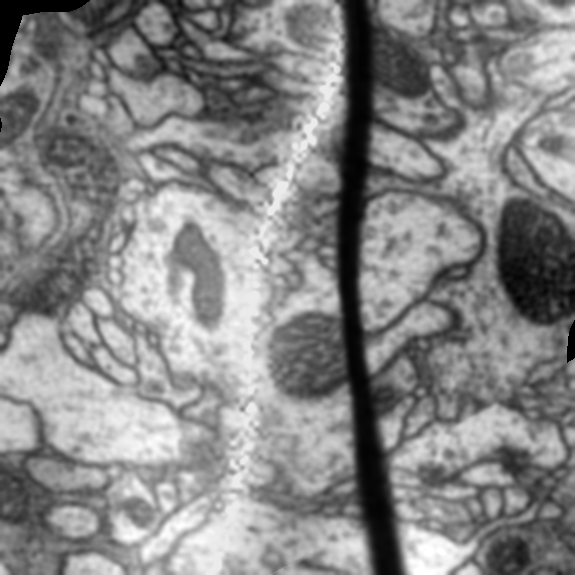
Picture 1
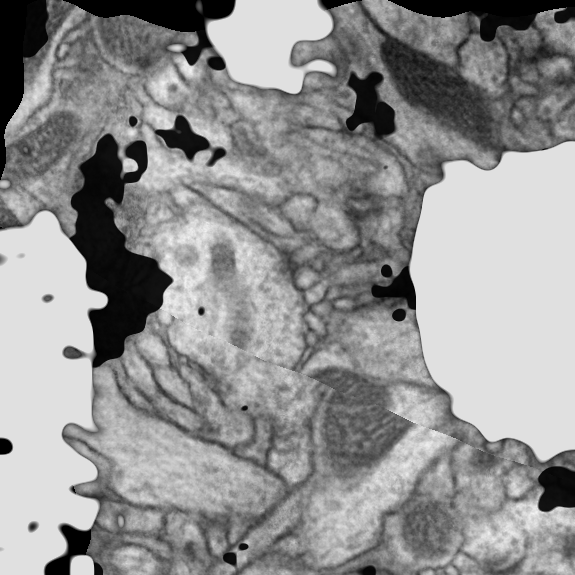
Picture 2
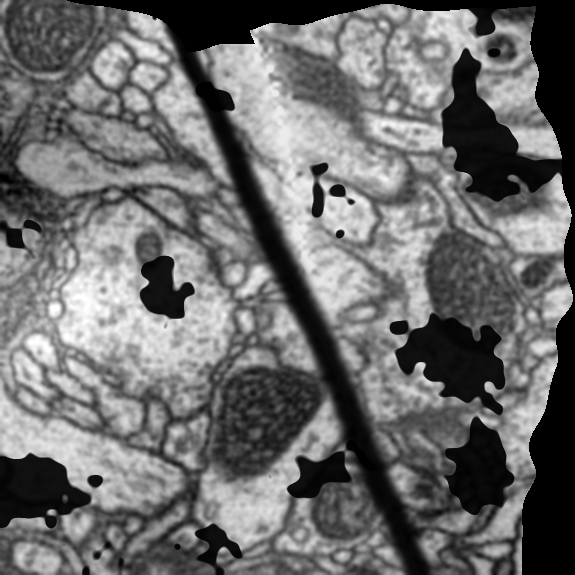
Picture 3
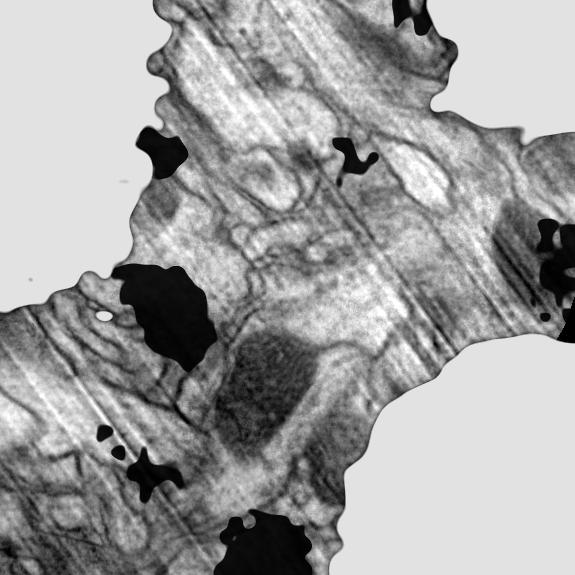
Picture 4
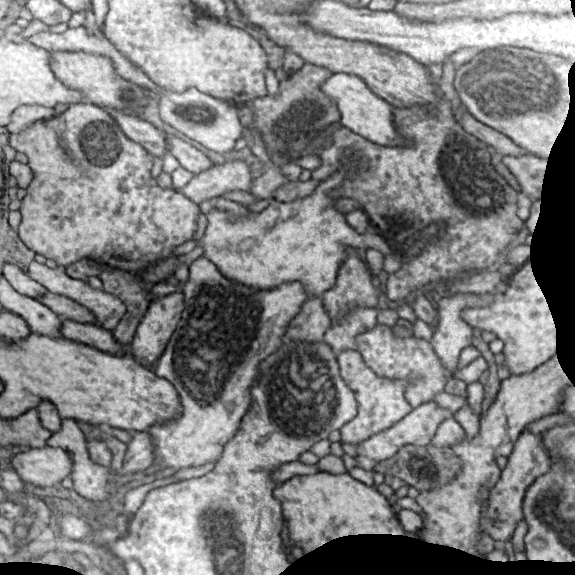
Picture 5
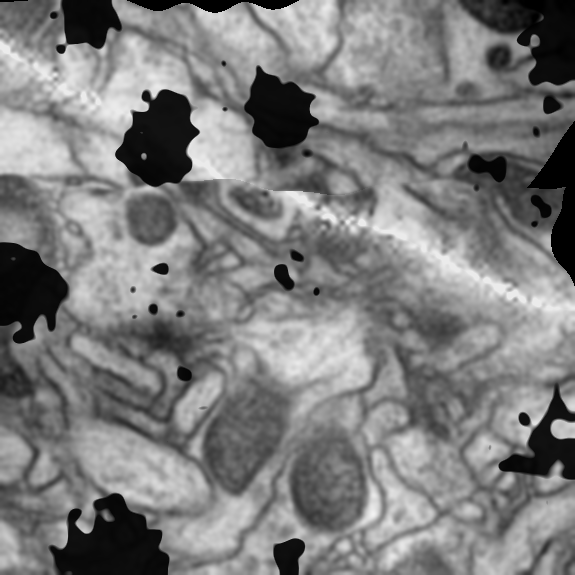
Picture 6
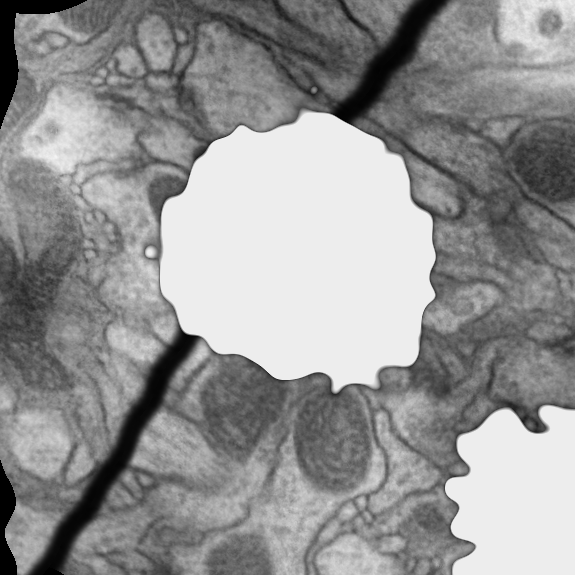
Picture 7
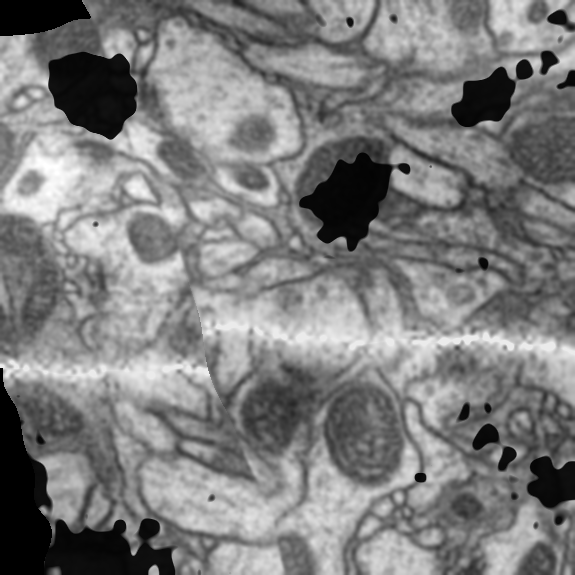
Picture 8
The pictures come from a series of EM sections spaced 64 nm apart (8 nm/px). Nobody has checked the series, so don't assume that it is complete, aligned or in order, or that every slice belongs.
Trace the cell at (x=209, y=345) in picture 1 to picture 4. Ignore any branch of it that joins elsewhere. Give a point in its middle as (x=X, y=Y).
(x=152, y=249)

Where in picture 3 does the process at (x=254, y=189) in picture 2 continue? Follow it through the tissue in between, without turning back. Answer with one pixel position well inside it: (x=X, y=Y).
(x=66, y=166)

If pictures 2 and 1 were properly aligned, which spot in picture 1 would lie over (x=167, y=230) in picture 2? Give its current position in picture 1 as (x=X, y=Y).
(x=138, y=200)

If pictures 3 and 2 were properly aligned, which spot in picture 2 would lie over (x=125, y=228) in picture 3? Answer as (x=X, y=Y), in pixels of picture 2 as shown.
(x=198, y=229)

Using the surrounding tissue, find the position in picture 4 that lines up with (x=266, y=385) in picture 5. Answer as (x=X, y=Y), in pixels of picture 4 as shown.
(x=307, y=448)

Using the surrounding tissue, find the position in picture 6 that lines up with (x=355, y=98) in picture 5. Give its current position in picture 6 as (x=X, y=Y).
(x=389, y=191)

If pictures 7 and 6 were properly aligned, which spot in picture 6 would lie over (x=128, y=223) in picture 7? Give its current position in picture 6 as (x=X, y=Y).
(x=101, y=236)

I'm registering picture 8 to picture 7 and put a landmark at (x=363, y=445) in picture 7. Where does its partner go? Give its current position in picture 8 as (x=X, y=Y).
(x=395, y=439)

